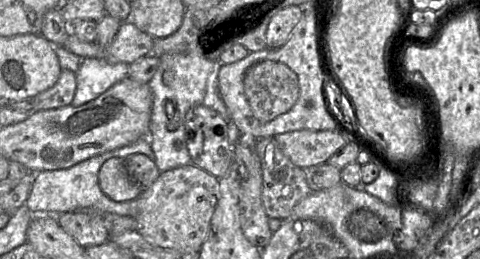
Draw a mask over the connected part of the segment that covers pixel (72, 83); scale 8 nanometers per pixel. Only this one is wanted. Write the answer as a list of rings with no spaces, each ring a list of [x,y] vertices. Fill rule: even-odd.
[[[62,69],[56,84],[34,97],[35,111],[57,109],[72,103],[77,89],[76,73]]]

